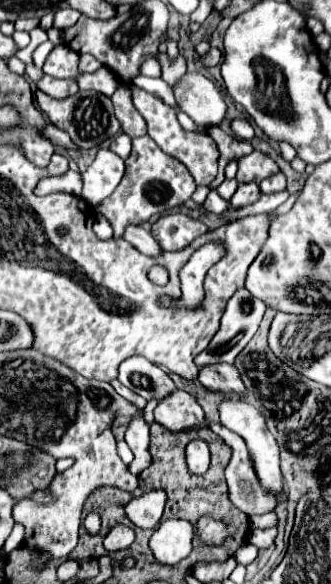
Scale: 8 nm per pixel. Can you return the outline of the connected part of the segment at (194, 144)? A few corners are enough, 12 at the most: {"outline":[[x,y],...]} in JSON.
{"outline":[[128,85],[148,135],[180,159],[197,185],[218,173],[208,135],[184,131],[176,109]]}

